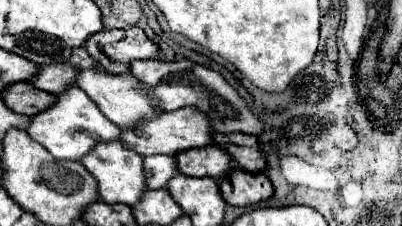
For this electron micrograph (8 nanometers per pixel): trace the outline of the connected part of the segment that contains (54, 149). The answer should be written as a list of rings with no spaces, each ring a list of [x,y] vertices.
[[[68,86],[68,90],[56,94],[56,100],[50,108],[30,118],[26,132],[32,140],[44,144],[58,160],[80,160],[96,142],[112,142],[120,138],[120,128],[112,124],[78,86]]]

